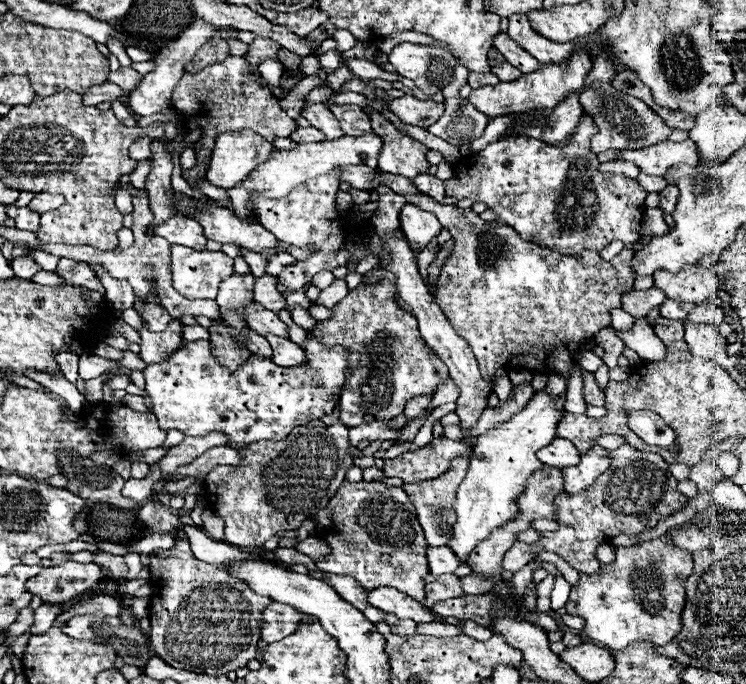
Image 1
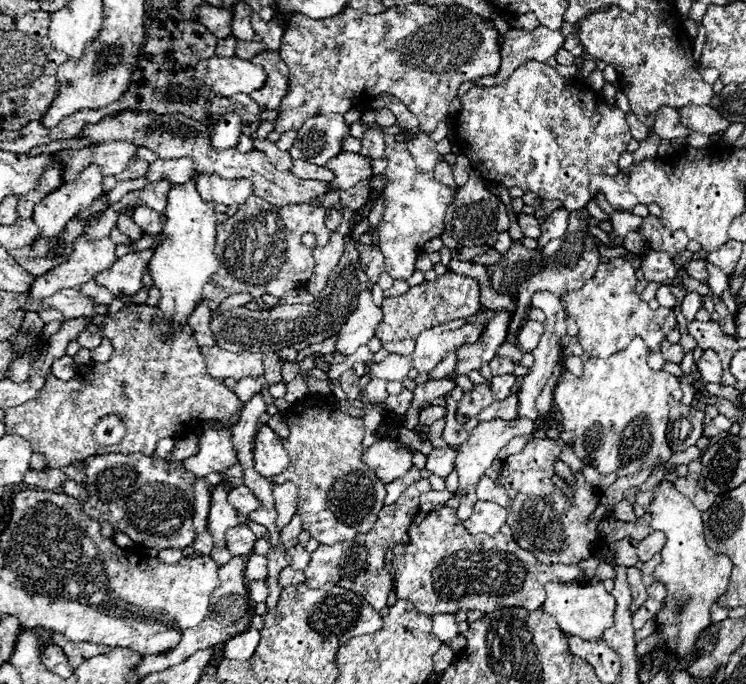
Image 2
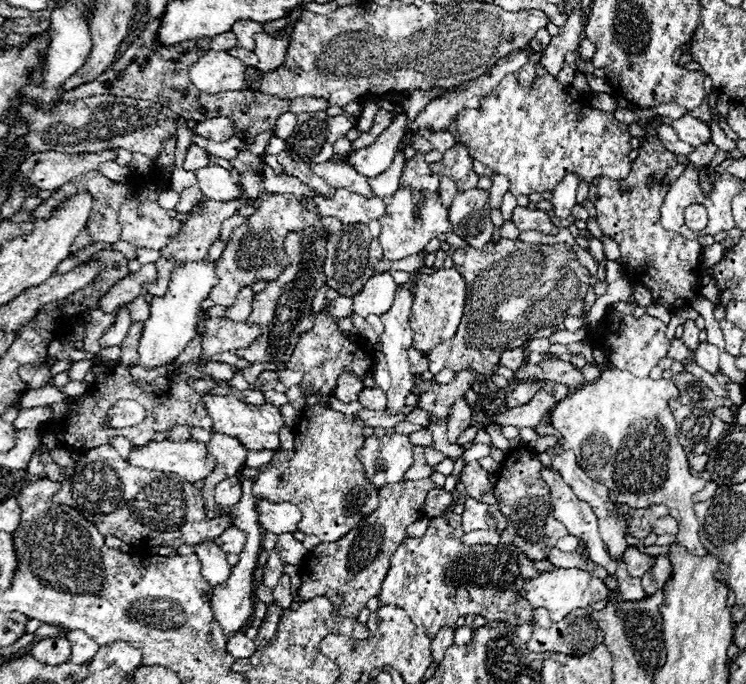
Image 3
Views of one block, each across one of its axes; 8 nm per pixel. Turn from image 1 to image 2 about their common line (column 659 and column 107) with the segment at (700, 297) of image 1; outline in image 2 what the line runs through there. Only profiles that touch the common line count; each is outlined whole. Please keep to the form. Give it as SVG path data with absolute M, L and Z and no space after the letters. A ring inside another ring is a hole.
M154 248L144 250L144 252L130 252L122 258L118 258L116 266L112 266L112 270L106 270L104 274L98 274L94 280L100 286L108 288L116 296L120 296L120 294L132 296L142 288L144 268L148 266L152 256L154 256Z

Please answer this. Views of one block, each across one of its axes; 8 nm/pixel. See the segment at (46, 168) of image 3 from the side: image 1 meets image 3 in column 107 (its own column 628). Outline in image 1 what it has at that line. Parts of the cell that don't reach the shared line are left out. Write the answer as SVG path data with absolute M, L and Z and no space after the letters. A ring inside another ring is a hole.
M684 140L684 142L658 142L658 146L650 146L650 148L644 148L644 150L622 150L620 160L626 160L626 162L634 162L644 174L650 174L650 176L662 176L666 174L668 168L676 166L676 164L698 164L698 150L696 150L696 144L692 140Z

